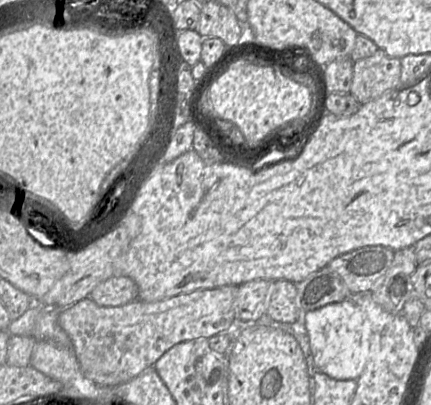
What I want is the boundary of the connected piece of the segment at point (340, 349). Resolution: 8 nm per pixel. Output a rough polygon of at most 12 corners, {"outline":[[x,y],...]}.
{"outline":[[350,298],[304,313],[314,366],[364,371],[371,325]]}

